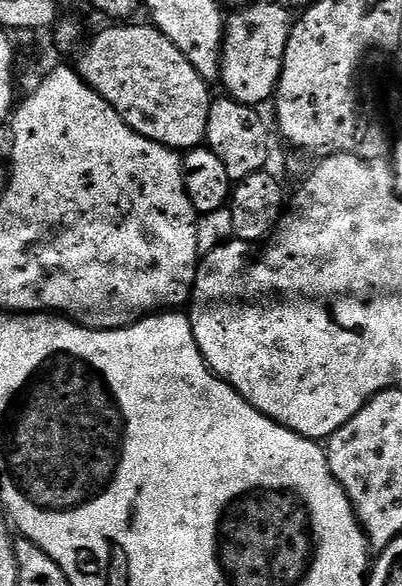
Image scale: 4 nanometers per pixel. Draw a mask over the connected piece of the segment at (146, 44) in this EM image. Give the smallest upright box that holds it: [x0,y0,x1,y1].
[77,22,213,150]

